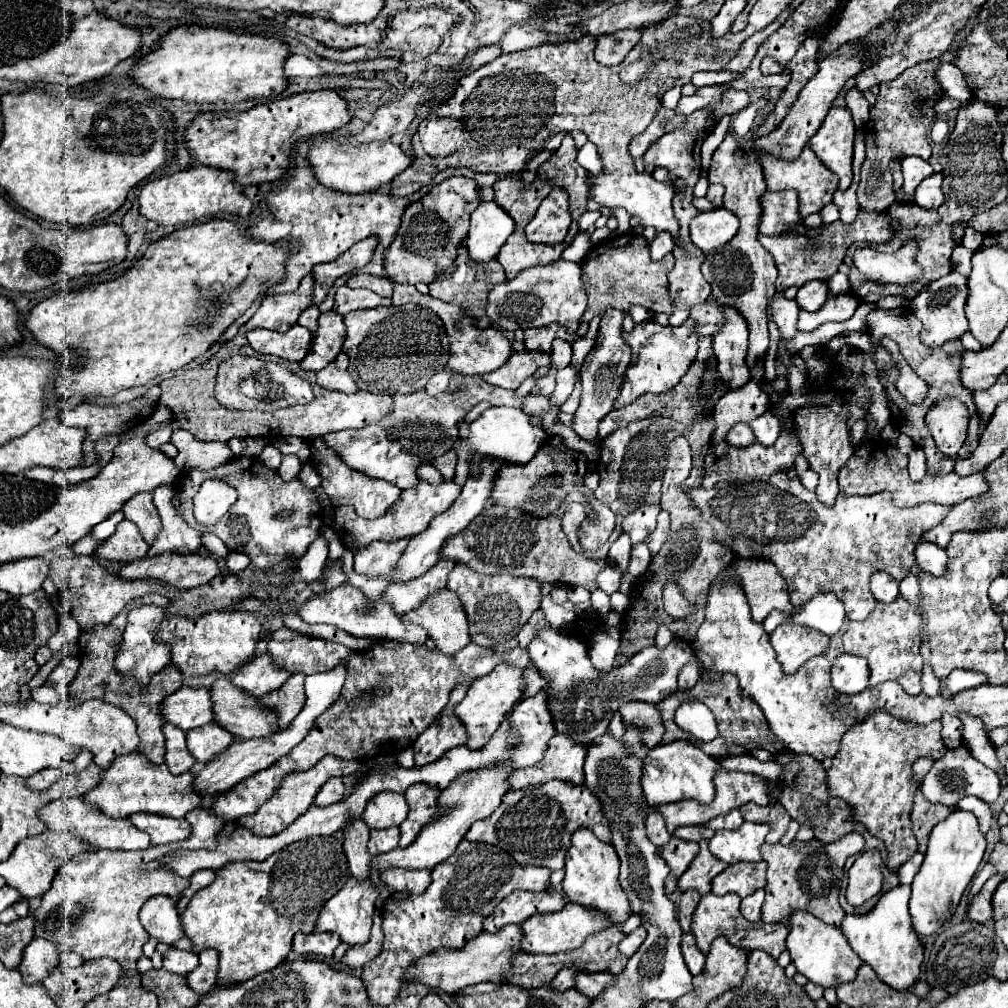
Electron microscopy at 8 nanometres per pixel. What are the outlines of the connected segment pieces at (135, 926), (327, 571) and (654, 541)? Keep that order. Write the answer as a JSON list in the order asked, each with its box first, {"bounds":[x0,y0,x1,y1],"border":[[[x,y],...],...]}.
[{"bounds":[34,806,226,986],"border":[[[200,806],[186,814],[186,820],[192,826],[192,834],[178,842],[166,844],[162,848],[150,846],[138,852],[126,850],[92,850],[82,852],[70,862],[66,862],[50,890],[42,896],[40,908],[34,910],[36,928],[34,934],[46,940],[52,940],[60,946],[62,952],[76,952],[84,960],[94,958],[114,958],[126,970],[120,986],[138,986],[138,970],[136,962],[142,956],[142,946],[148,942],[148,934],[138,918],[144,902],[156,894],[166,894],[172,900],[180,900],[184,890],[190,886],[188,878],[174,874],[170,868],[160,866],[156,870],[146,870],[146,866],[154,860],[160,860],[176,850],[198,850],[198,848],[216,848],[218,834],[226,824],[226,818],[218,816],[212,808]]]},{"bounds":[322,560,344,590],"border":[[[328,560],[328,566],[324,568],[324,576],[322,576],[322,582],[326,584],[326,590],[328,588],[336,588],[340,584],[344,584],[344,574],[342,574],[342,566],[340,566],[340,560],[338,562],[332,562]]]},{"bounds":[646,510,670,554],"border":[[[662,510],[658,514],[658,526],[656,526],[656,530],[646,540],[646,544],[648,544],[648,548],[650,548],[652,554],[660,552],[660,548],[664,546],[664,542],[668,538],[668,532],[670,532],[670,518],[668,518],[668,512]]]}]

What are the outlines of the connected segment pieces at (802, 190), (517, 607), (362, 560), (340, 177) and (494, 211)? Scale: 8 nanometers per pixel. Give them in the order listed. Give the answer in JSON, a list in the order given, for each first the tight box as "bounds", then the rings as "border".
[{"bounds":[758,146,838,218],"border":[[[804,146],[802,154],[796,160],[782,160],[782,158],[776,158],[776,156],[766,154],[766,152],[762,152],[758,156],[760,156],[760,164],[762,164],[762,170],[764,170],[764,182],[766,182],[768,190],[792,188],[792,190],[798,192],[798,198],[800,198],[798,214],[802,218],[806,218],[812,212],[822,210],[822,206],[832,200],[830,190],[834,194],[836,188],[838,188],[838,176],[830,174],[830,170],[816,158],[816,154],[810,150],[810,146]]]},{"bounds":[448,564,542,644],"border":[[[466,564],[454,566],[454,570],[448,574],[448,588],[456,592],[464,604],[474,642],[482,640],[480,634],[484,634],[484,638],[488,638],[492,644],[500,636],[516,634],[532,616],[532,612],[540,608],[540,600],[542,600],[540,584],[534,578],[518,578],[508,574],[486,576],[486,574],[474,572]]]},{"bounds":[354,540,408,576],"border":[[[408,540],[372,542],[366,550],[354,550],[354,570],[358,574],[377,576],[396,574],[396,564],[404,554]]]},{"bounds":[308,140,412,194],"border":[[[328,140],[322,144],[314,144],[308,152],[308,158],[310,166],[314,166],[316,178],[324,186],[340,190],[344,194],[372,194],[382,186],[390,184],[400,172],[404,172],[412,164],[412,158],[390,140],[374,140],[368,144],[342,144],[336,140]]]},{"bounds":[466,202,514,266],"border":[[[484,202],[478,210],[474,210],[470,220],[470,232],[466,240],[470,258],[480,266],[496,260],[500,248],[512,232],[514,220],[496,202]]]}]

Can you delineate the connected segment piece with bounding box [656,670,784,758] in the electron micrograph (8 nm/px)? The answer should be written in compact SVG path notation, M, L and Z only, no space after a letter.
M704 670L700 680L696 682L694 688L688 688L688 690L676 690L674 694L670 694L668 698L664 698L662 702L656 704L656 708L660 708L660 714L662 714L662 720L664 720L664 738L662 738L662 744L668 744L672 740L680 740L680 738L690 738L688 734L684 734L676 722L674 722L674 710L682 704L682 702L688 702L688 700L698 700L702 704L706 704L714 718L716 718L716 724L718 724L718 736L712 740L712 742L706 742L702 744L704 750L714 756L714 758L728 758L728 756L740 756L740 754L750 754L752 750L756 748L762 748L762 750L768 750L772 754L780 754L784 750L784 744L772 734L772 730L768 728L768 722L764 718L764 712L756 706L754 700L746 698L740 694L740 688L738 688L738 680L734 678L734 674L718 674L718 672L708 672Z

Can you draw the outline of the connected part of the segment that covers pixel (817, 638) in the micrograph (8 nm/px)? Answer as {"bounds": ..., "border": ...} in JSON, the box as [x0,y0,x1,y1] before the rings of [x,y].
{"bounds":[770,626,830,674],"border":[[[778,626],[770,634],[770,644],[786,674],[794,674],[812,656],[824,656],[830,648],[830,636],[806,626]]]}

